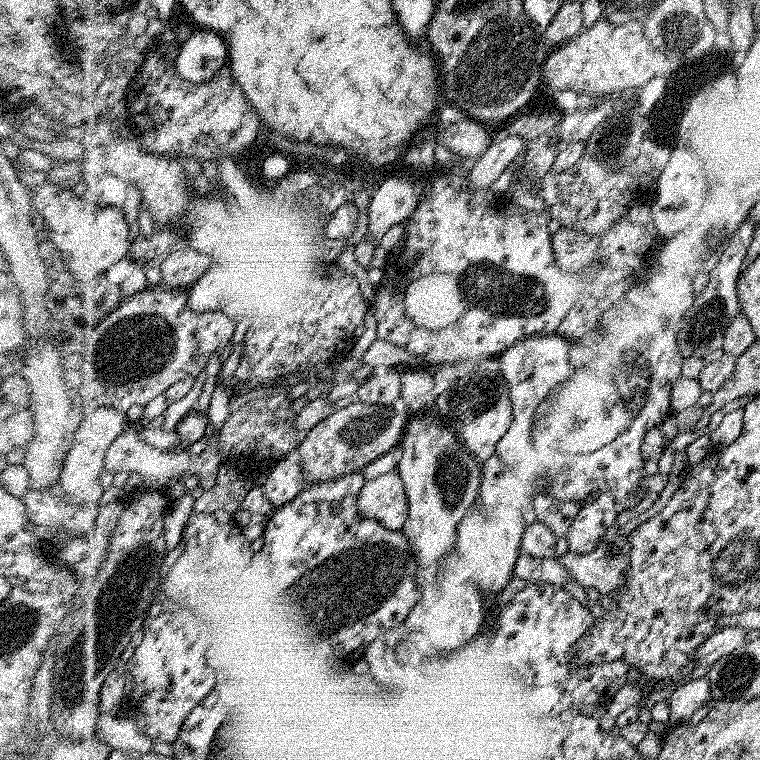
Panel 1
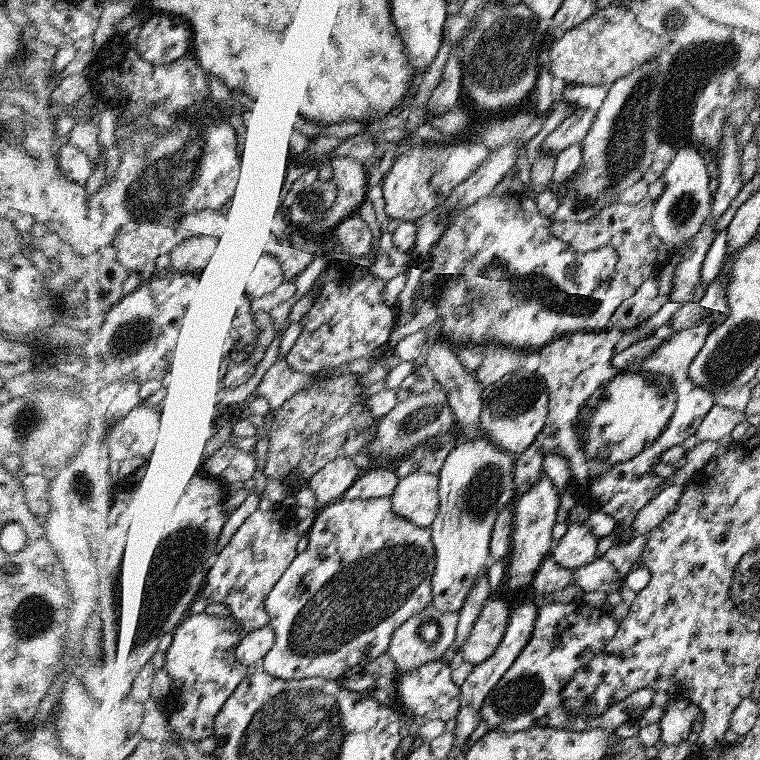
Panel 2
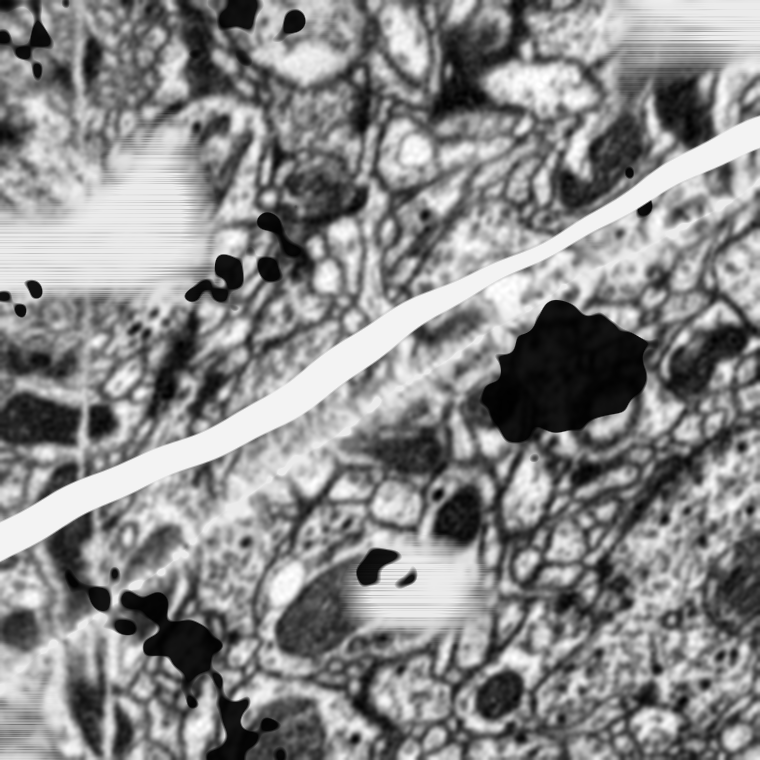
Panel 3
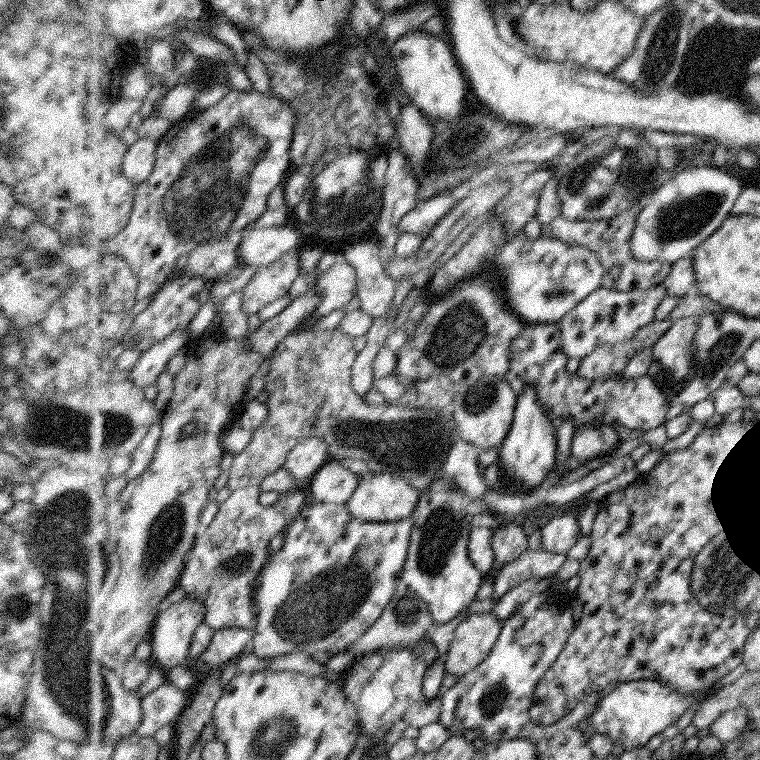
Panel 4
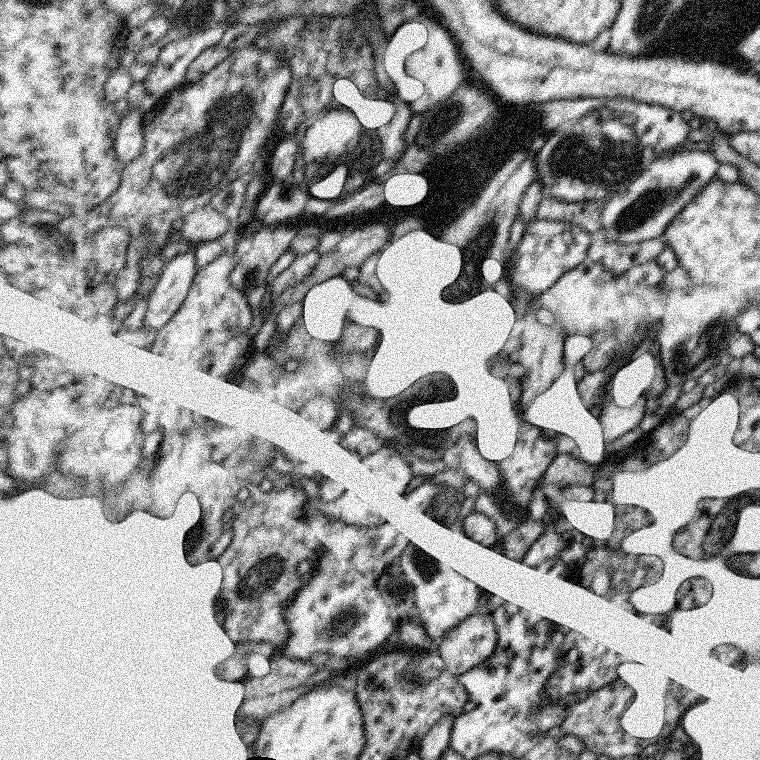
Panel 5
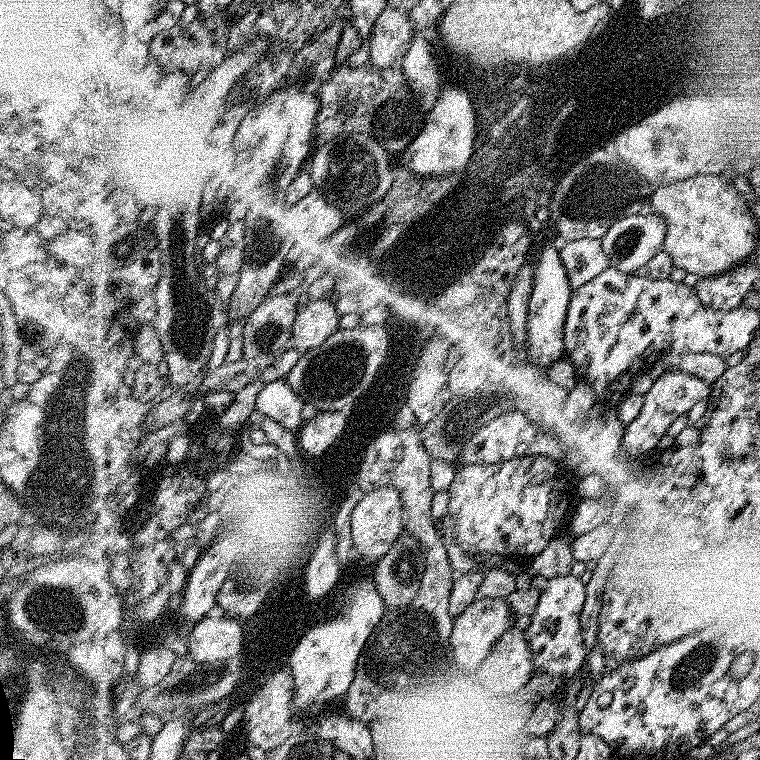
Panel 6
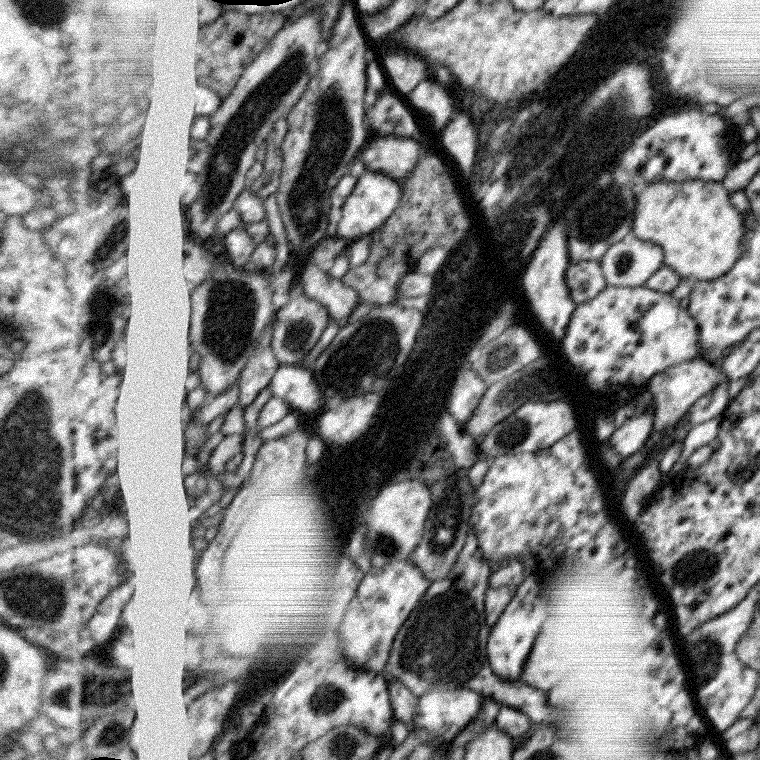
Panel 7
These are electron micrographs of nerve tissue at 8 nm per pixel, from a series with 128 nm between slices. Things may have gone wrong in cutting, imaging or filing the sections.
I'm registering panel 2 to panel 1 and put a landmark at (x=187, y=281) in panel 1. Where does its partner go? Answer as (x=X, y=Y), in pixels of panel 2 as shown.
(x=190, y=269)

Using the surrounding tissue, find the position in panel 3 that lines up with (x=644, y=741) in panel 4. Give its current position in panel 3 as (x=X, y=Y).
(x=660, y=757)

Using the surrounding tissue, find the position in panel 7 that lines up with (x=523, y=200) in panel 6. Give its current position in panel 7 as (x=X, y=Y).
(x=520, y=217)

